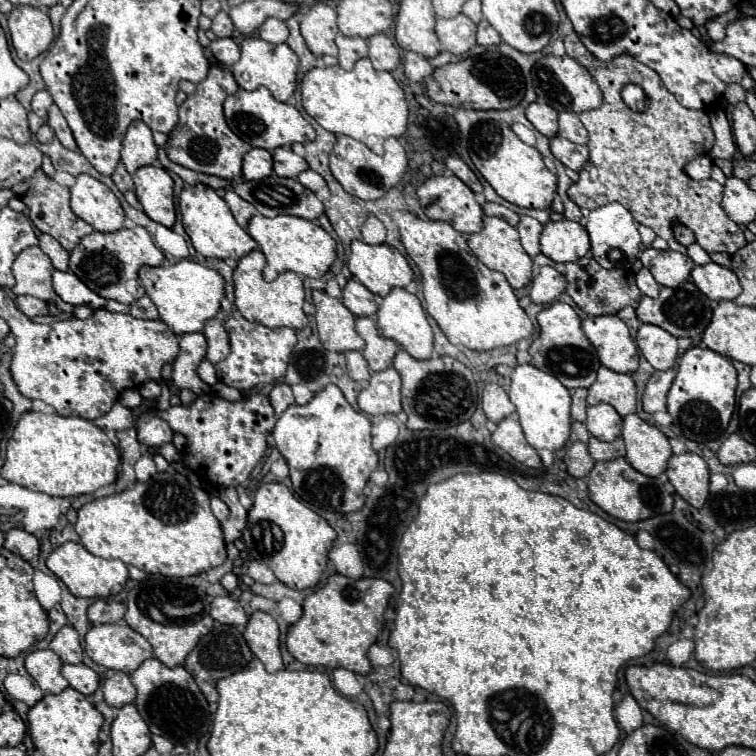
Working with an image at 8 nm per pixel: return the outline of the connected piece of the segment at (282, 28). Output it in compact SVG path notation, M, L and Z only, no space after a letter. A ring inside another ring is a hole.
M266 19L260 25L258 35L268 43L284 43L288 39L288 27L280 19Z

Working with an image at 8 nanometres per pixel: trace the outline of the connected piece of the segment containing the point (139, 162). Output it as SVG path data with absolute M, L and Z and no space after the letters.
M132 121L126 137L124 137L124 149L122 149L122 163L130 173L144 165L152 165L156 161L158 147L152 139L152 131L144 121Z

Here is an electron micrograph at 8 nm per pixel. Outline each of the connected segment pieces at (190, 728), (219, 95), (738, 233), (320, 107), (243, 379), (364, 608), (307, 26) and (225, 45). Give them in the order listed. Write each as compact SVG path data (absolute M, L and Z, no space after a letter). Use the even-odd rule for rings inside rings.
M156 657L146 659L132 675L136 687L136 707L142 719L148 723L154 735L162 735L176 745L188 745L190 741L198 741L210 733L210 709L208 701L198 689L194 677L184 667L166 667Z
M212 67L208 71L208 77L196 85L196 93L188 95L188 99L178 109L180 123L170 133L170 141L166 149L170 161L182 167L188 167L192 171L216 175L228 181L242 179L242 157L252 147L232 133L222 111L224 99L232 95L236 89L238 89L238 83L234 81L232 73L222 71L218 67Z
M570 33L564 45L566 53L582 67L586 67L588 73L596 79L604 95L604 101L598 109L580 113L580 121L590 135L590 159L580 171L580 179L568 187L568 197L580 209L596 209L610 201L622 203L632 213L636 223L650 227L656 235L668 241L672 251L678 253L680 243L690 247L694 237L696 243L708 253L718 251L734 255L740 247L744 247L746 239L742 229L738 223L726 217L720 205L724 187L710 177L712 159L702 155L704 151L710 151L714 143L714 131L710 127L708 113L704 109L682 107L676 97L662 85L660 77L630 55L620 55L610 63L602 63L588 53L576 33ZM626 83L638 83L644 87L644 93L650 101L646 111L636 113L624 105L620 99L620 89Z
M360 59L350 71L342 69L340 65L310 69L302 79L302 103L308 115L316 119L316 123L322 125L326 131L332 131L336 135L348 135L364 143L376 155L384 153L384 141L388 137L400 137L408 127L408 104L402 87L388 71L376 71L370 59Z
M230 317L224 327L230 337L230 355L216 365L216 373L222 383L246 393L256 385L278 383L286 375L288 359L296 345L296 333L290 327L268 329L264 325L246 321L244 317Z
M332 575L326 585L322 589L318 589L316 593L308 595L304 599L304 615L300 617L298 623L294 623L288 631L286 637L286 645L288 651L292 653L294 659L298 659L304 665L314 665L314 667L326 667L326 669L336 669L336 667L344 667L348 671L360 673L360 675L368 675L372 665L368 661L368 649L370 645L376 641L378 633L382 631L384 625L384 609L388 605L388 599L392 595L394 587L384 581L384 579L348 579L344 575Z
M316 3L310 7L300 23L300 31L314 55L338 55L338 47L334 43L334 37L338 35L336 11L330 5Z
M230 37L228 39L216 39L216 41L212 41L210 43L210 51L212 51L212 55L218 61L222 61L226 65L234 65L240 59L240 49L238 49L238 45Z

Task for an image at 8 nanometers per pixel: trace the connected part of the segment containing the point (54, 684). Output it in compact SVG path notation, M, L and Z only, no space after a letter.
M46 649L46 651L32 651L26 655L26 671L34 677L34 681L40 685L42 693L60 693L68 687L68 681L60 673L62 661L60 657Z

